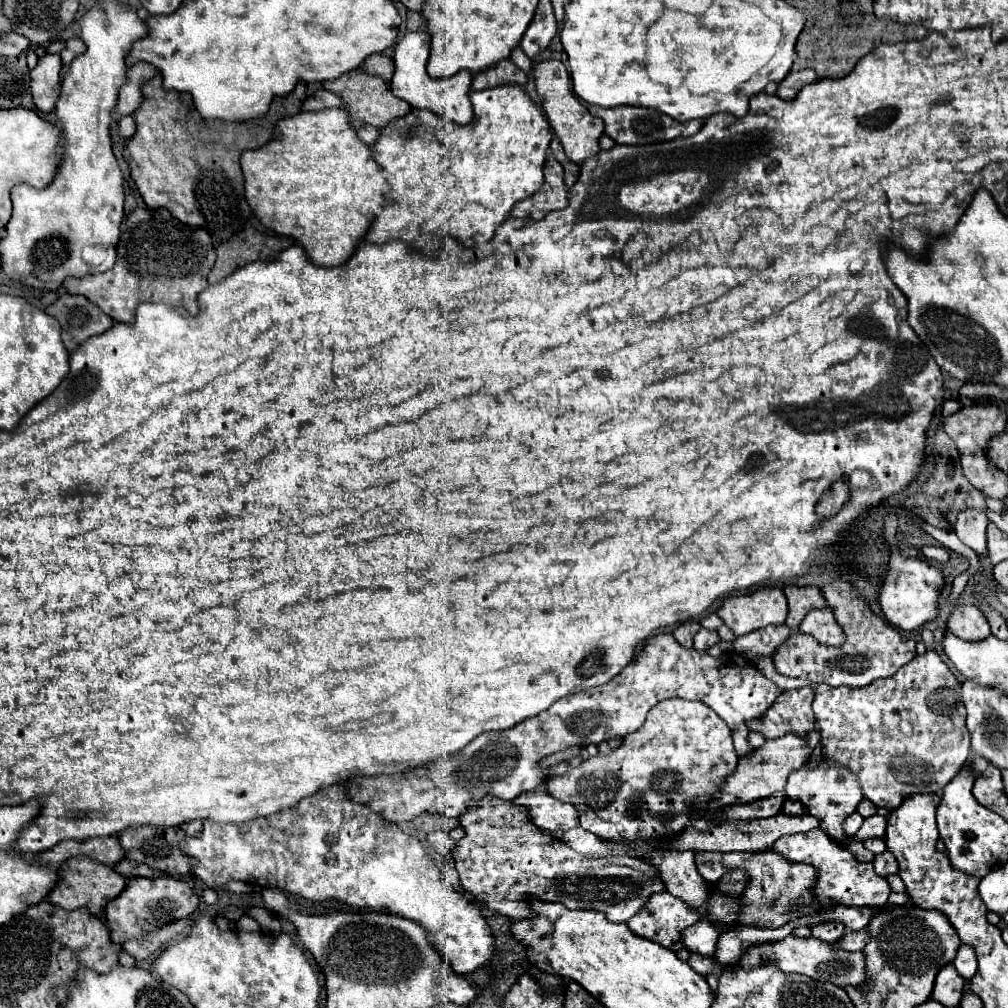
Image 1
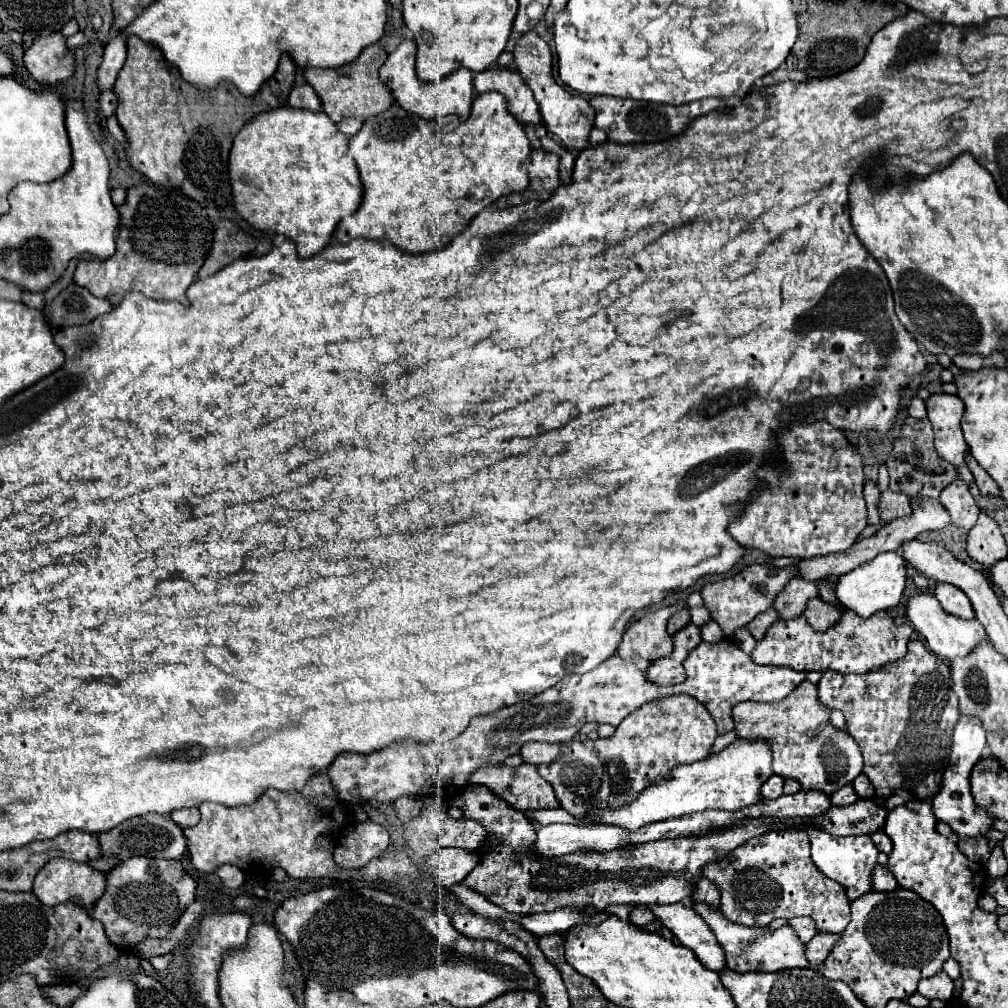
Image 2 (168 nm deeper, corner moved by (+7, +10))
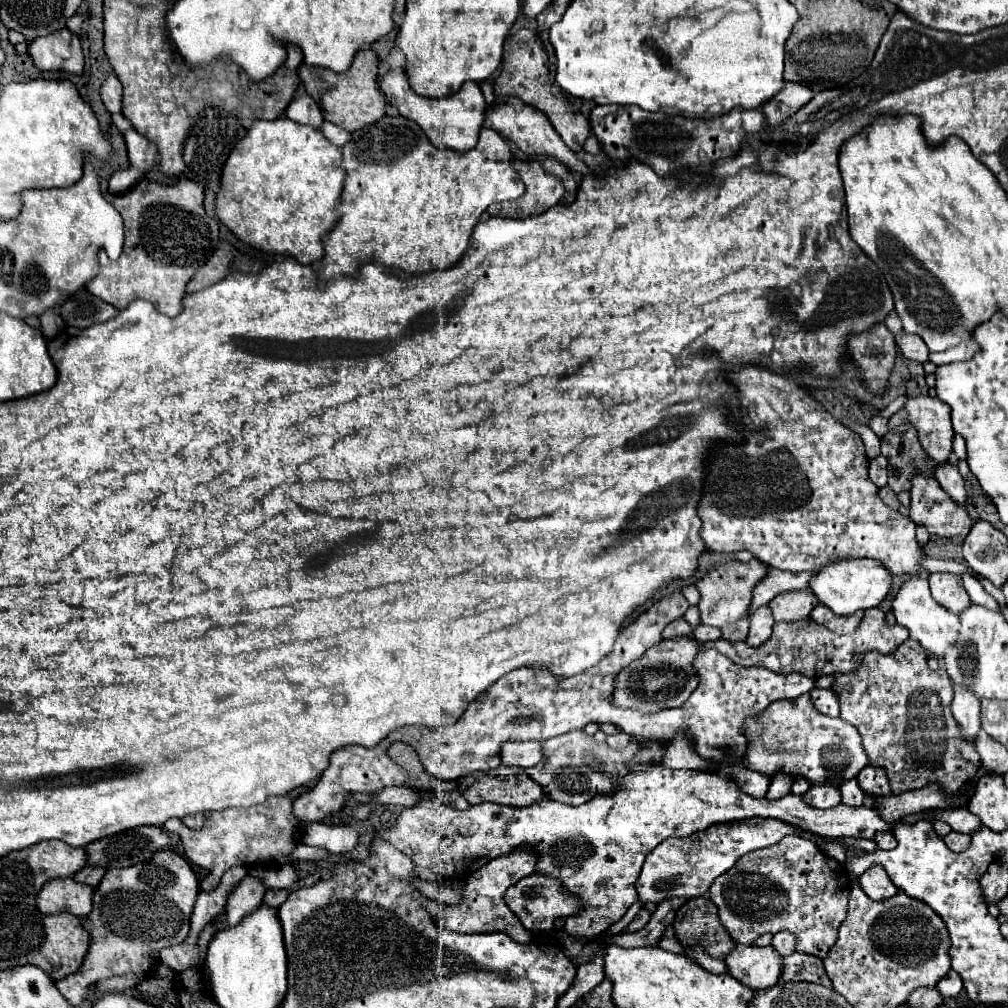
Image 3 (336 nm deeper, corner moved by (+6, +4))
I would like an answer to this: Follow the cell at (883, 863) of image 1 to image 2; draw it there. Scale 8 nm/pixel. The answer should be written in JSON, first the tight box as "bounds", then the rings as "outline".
{"bounds":[872,832,892,854],"outline":[[[874,832],[874,834],[872,834],[872,840],[874,840],[874,844],[876,844],[876,848],[878,848],[880,852],[890,854],[890,850],[892,850],[892,840],[890,840],[884,832]]]}

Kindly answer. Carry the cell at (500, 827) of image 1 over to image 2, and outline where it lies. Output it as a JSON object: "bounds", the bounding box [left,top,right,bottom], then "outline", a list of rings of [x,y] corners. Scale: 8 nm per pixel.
{"bounds":[452,788,886,914],"outline":[[[464,788],[454,800],[452,806],[462,808],[464,816],[476,820],[494,832],[490,840],[498,840],[500,844],[490,848],[490,852],[482,858],[482,862],[464,878],[464,884],[474,892],[486,896],[492,904],[504,908],[510,914],[538,914],[550,912],[558,908],[586,908],[592,906],[596,910],[606,910],[612,904],[672,904],[688,898],[694,890],[694,882],[700,878],[700,872],[706,864],[720,862],[730,856],[734,848],[742,846],[754,836],[762,836],[772,830],[794,830],[800,826],[814,826],[828,834],[836,836],[862,836],[880,832],[886,820],[886,808],[876,800],[858,800],[850,806],[832,806],[828,812],[814,818],[790,818],[790,820],[772,820],[772,818],[744,818],[738,820],[736,826],[706,832],[702,836],[678,836],[678,838],[662,838],[656,842],[638,844],[624,856],[620,850],[610,852],[574,852],[556,856],[552,860],[532,860],[528,856],[528,848],[532,848],[532,840],[536,838],[536,830],[530,820],[508,808],[504,800],[492,796],[488,788]]]}

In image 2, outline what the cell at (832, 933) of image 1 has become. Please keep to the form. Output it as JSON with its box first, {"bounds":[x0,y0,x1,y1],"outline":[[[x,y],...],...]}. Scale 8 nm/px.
{"bounds":[788,918,816,942],"outline":[[[792,918],[790,922],[788,922],[788,926],[796,932],[796,936],[798,936],[798,940],[800,942],[808,942],[814,934],[816,934],[816,924],[812,924],[812,920],[804,920],[804,918]]]}

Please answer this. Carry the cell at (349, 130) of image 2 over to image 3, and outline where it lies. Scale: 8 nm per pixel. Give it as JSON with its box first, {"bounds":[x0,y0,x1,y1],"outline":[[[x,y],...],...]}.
{"bounds":[321,122,351,148],"outline":[[[323,122],[321,132],[325,134],[325,138],[327,138],[329,142],[333,142],[333,144],[339,146],[339,148],[341,148],[345,142],[349,142],[347,138],[351,136],[347,130],[341,130],[339,126],[335,126],[335,124],[331,124],[331,122]]]}

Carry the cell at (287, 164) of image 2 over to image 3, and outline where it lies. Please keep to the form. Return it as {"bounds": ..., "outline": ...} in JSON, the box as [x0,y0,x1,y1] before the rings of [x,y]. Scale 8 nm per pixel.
{"bounds":[215,118,343,264],"outline":[[[289,118],[277,120],[257,120],[245,138],[237,142],[229,154],[223,176],[221,190],[215,202],[215,214],[219,220],[243,242],[253,248],[277,254],[289,254],[299,264],[313,264],[323,258],[323,236],[337,222],[337,206],[343,192],[343,158],[341,148],[331,144],[319,128],[297,124]]]}

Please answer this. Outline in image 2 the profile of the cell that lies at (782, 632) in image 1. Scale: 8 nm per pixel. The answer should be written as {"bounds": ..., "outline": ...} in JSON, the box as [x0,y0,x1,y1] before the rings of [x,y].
{"bounds":[748,608,778,640],"outline":[[[768,608],[768,612],[762,612],[760,616],[756,616],[750,624],[748,624],[748,630],[750,630],[750,634],[756,638],[756,640],[760,640],[760,638],[764,638],[764,634],[766,634],[766,630],[772,626],[772,622],[776,622],[778,620],[778,612],[774,610],[774,608]]]}

